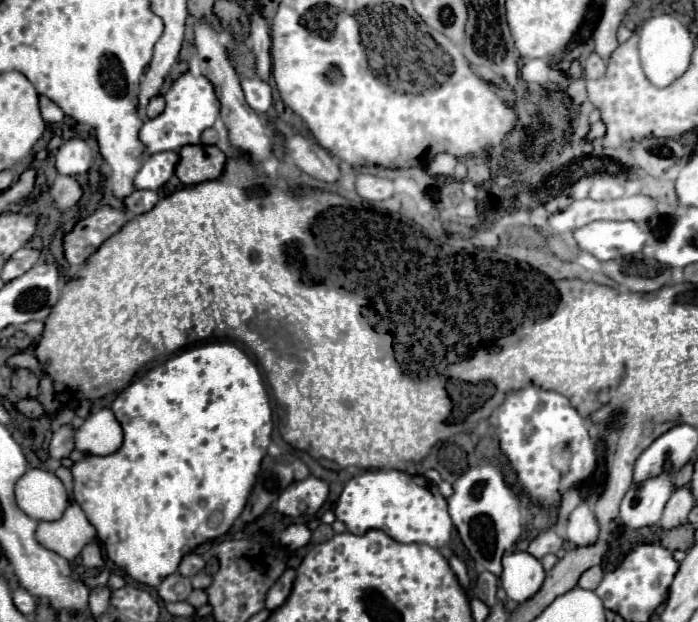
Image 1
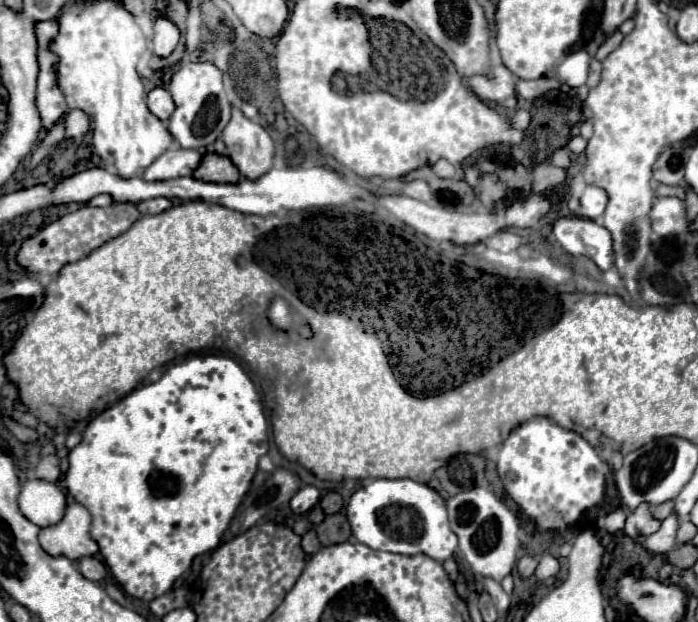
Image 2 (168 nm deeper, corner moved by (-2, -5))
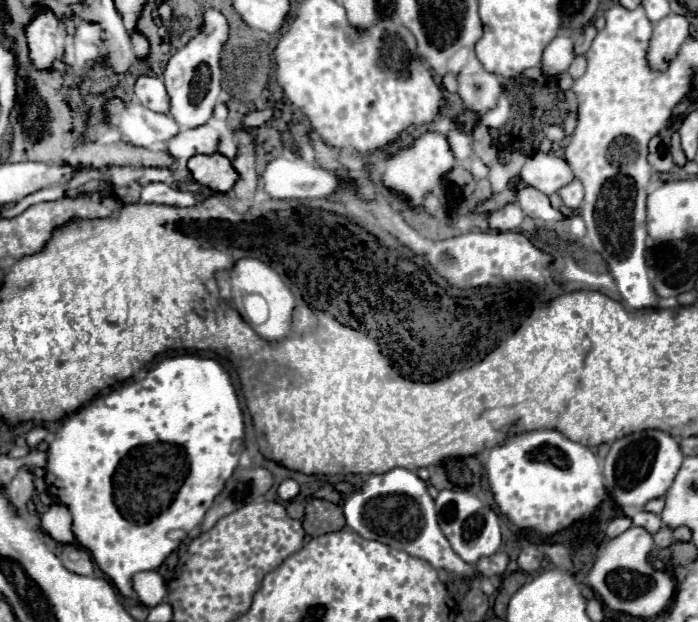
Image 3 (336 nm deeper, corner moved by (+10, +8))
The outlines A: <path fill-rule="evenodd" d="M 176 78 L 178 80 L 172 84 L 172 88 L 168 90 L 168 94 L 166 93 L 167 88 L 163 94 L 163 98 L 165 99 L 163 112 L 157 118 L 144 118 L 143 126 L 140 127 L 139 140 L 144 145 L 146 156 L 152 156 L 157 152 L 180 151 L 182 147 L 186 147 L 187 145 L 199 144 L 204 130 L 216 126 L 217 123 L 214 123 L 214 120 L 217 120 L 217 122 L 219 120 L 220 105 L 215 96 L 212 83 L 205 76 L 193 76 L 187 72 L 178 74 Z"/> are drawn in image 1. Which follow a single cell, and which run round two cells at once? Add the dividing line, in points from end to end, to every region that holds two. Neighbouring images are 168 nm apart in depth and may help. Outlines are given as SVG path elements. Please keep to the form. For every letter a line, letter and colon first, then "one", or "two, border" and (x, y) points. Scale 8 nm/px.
A: one

